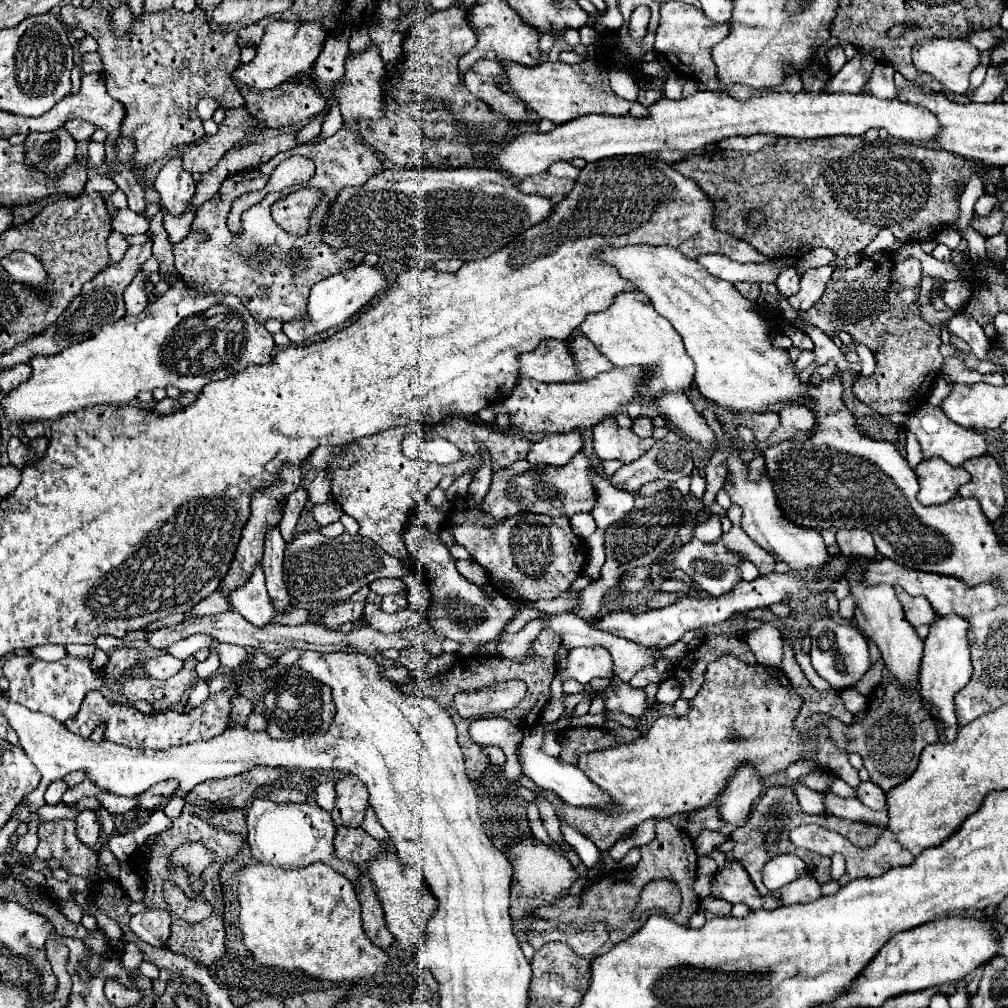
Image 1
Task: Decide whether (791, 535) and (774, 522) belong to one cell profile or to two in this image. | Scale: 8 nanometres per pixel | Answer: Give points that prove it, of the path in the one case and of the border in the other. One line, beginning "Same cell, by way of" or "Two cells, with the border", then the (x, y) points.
Same cell, by way of (780, 534)

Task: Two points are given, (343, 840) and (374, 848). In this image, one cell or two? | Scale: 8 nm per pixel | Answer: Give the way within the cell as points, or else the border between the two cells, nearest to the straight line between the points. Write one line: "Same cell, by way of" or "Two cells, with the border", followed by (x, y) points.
Same cell, by way of (367, 841)

